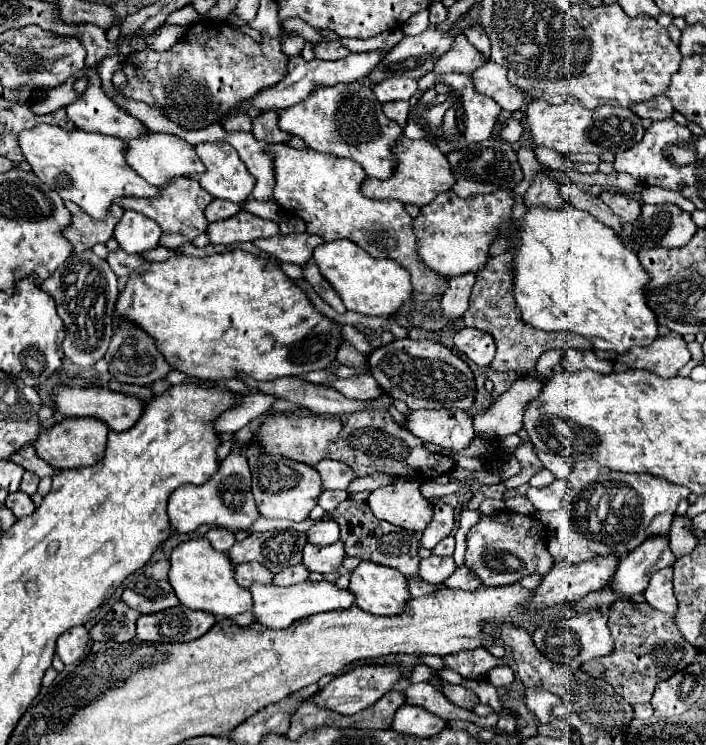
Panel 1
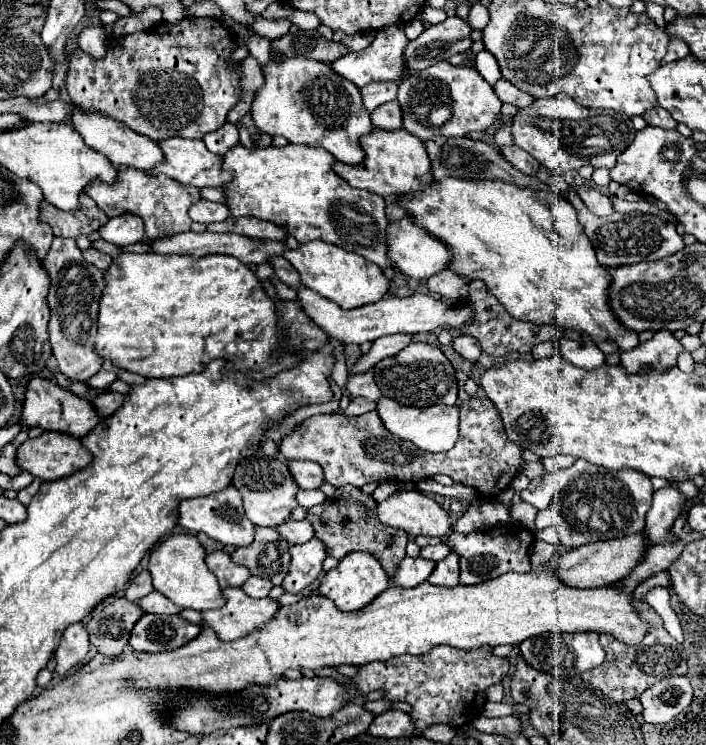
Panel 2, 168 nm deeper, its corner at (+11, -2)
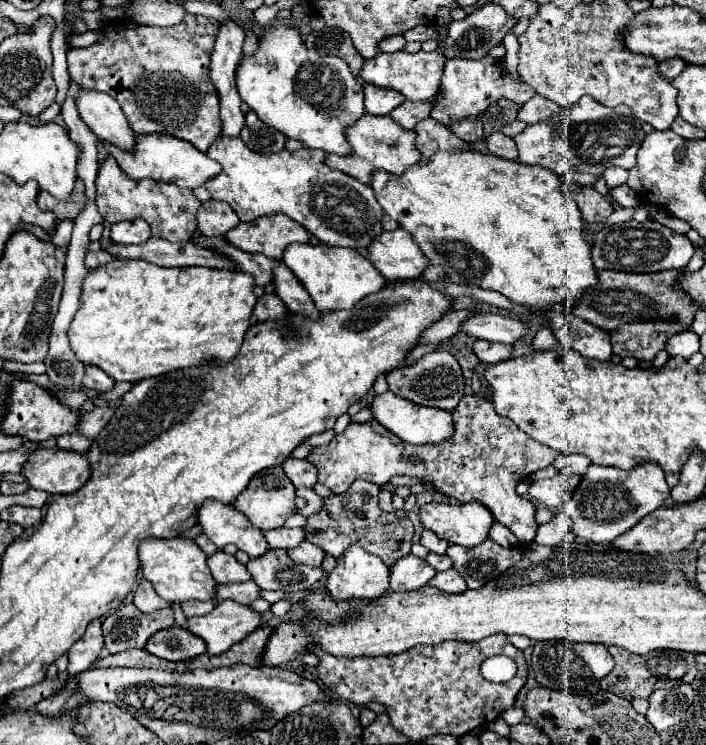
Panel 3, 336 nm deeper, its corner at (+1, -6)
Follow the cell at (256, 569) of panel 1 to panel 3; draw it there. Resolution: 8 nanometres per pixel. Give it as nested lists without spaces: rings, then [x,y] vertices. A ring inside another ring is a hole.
[[[216,551],[206,559],[206,565],[214,577],[216,583],[242,583],[252,579],[248,569],[236,561],[234,555],[228,555],[224,551]]]

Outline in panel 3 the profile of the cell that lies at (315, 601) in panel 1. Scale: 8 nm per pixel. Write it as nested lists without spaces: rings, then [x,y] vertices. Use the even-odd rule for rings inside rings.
[[[224,601],[222,605],[216,605],[212,613],[202,617],[188,617],[186,625],[182,625],[186,631],[190,631],[196,637],[202,637],[206,641],[206,649],[210,655],[220,655],[226,649],[230,649],[234,643],[242,641],[246,635],[250,635],[260,625],[260,613],[252,611],[248,605],[238,605],[236,601]]]

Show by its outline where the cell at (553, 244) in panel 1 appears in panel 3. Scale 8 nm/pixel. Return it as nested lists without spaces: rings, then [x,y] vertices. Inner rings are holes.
[[[474,149],[460,151],[460,153],[458,151],[436,151],[430,157],[422,157],[416,165],[412,165],[402,175],[374,171],[370,187],[376,195],[376,201],[382,205],[384,213],[390,215],[402,229],[406,229],[414,237],[414,243],[420,247],[420,251],[430,259],[430,263],[440,265],[446,271],[446,275],[456,283],[464,283],[470,287],[482,287],[482,289],[494,289],[518,305],[544,309],[546,305],[566,305],[572,297],[582,295],[586,287],[590,287],[590,285],[594,285],[594,281],[598,281],[596,269],[590,261],[590,245],[582,237],[582,225],[584,225],[582,215],[578,213],[578,207],[574,205],[574,201],[570,197],[566,197],[566,193],[562,191],[560,177],[556,173],[550,173],[550,169],[544,169],[540,165],[524,165],[520,161],[508,161],[508,159],[502,159],[496,155],[486,155],[486,153],[480,153]]]

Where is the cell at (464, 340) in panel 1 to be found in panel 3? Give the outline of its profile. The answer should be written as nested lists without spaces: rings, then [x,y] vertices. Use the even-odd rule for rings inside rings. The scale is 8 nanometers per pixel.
[[[478,339],[474,343],[474,353],[476,357],[482,361],[482,363],[498,363],[498,361],[504,361],[504,359],[510,359],[512,355],[512,345],[504,345],[504,343],[492,343],[492,341],[484,341],[484,339]]]

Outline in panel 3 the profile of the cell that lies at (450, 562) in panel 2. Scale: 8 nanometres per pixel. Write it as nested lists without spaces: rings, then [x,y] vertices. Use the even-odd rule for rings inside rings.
[[[448,569],[448,571],[442,571],[442,573],[436,573],[428,585],[436,587],[436,589],[442,589],[446,593],[462,593],[466,591],[466,581],[454,571],[454,569]]]

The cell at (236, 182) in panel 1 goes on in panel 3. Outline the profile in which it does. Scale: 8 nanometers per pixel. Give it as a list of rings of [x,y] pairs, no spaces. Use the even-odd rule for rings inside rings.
[[[134,133],[134,149],[132,151],[124,151],[108,141],[102,141],[104,149],[118,161],[120,169],[132,177],[132,179],[144,179],[150,177],[154,181],[162,181],[162,183],[174,183],[178,187],[202,187],[210,177],[220,173],[220,165],[216,161],[212,161],[210,157],[206,157],[206,153],[194,149],[194,145],[170,137],[170,135],[160,135],[160,133],[150,133],[150,135],[140,135]]]

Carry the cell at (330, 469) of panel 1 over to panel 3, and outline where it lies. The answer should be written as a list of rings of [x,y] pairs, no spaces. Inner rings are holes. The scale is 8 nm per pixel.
[[[288,457],[282,463],[282,469],[286,473],[286,477],[294,483],[294,487],[312,487],[314,483],[318,483],[318,475],[314,465],[310,465],[306,459],[294,459]]]

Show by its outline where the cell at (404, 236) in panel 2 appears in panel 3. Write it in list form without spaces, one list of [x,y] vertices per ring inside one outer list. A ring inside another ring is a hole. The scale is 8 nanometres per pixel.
[[[382,231],[368,247],[370,263],[382,273],[386,281],[416,279],[430,265],[414,239],[404,231]]]

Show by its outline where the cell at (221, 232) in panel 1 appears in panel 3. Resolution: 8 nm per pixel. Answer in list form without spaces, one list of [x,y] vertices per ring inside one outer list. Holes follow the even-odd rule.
[[[284,213],[260,217],[252,223],[240,223],[226,233],[226,239],[248,253],[262,253],[266,257],[282,259],[282,251],[290,243],[306,243],[310,233]]]

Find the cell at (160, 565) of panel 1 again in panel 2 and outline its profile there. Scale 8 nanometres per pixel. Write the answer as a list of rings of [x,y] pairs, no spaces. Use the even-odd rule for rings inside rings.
[[[140,571],[128,585],[126,589],[126,599],[136,601],[140,597],[144,597],[148,591],[152,591],[152,577],[148,571]]]

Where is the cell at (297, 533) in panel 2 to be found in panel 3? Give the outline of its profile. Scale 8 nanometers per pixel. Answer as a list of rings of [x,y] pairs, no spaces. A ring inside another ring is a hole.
[[[278,527],[270,529],[264,533],[268,545],[272,549],[290,549],[294,545],[300,545],[304,541],[304,529],[288,529],[288,527]]]

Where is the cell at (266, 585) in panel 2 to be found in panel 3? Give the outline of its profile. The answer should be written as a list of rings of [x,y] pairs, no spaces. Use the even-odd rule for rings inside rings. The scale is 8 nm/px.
[[[250,579],[250,581],[244,581],[244,583],[230,583],[230,585],[218,585],[216,587],[216,595],[214,595],[214,601],[216,603],[222,603],[222,601],[238,601],[242,605],[250,605],[260,593],[260,587]]]

